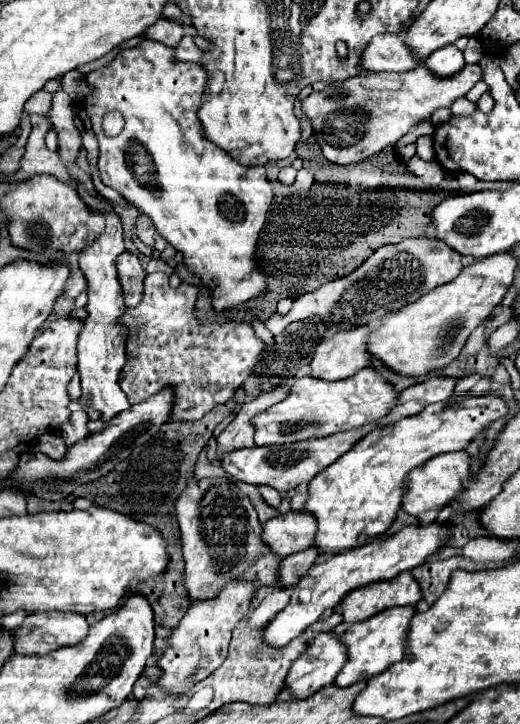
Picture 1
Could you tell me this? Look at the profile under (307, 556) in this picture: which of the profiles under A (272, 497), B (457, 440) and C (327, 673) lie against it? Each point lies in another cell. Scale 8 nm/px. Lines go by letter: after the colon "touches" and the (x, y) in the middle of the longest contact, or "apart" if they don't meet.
A: apart
B: touches (317, 549)
C: apart

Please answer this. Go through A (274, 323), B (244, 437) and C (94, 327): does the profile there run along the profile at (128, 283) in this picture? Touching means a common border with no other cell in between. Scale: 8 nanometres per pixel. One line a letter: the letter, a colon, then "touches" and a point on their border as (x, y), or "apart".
A: apart
B: apart
C: touches (119, 279)

